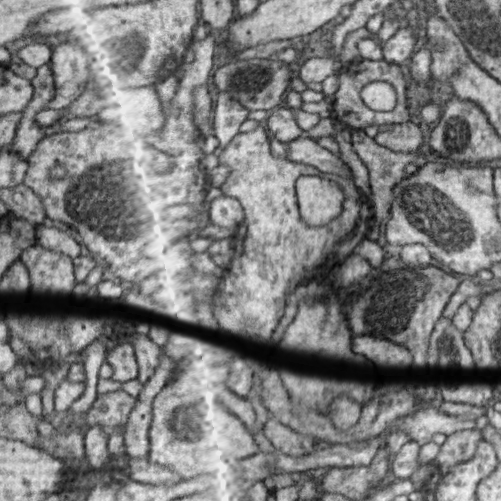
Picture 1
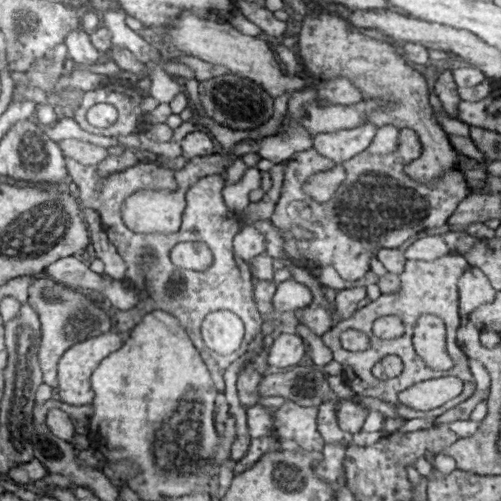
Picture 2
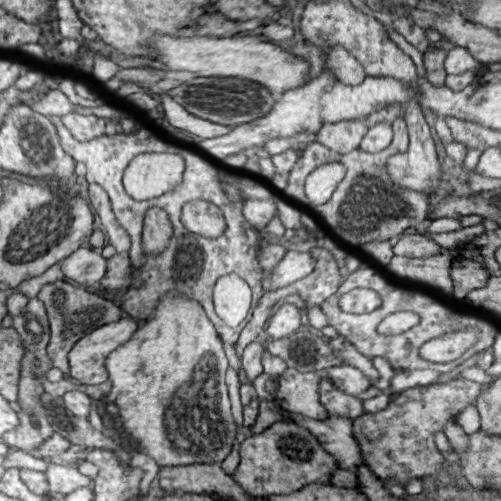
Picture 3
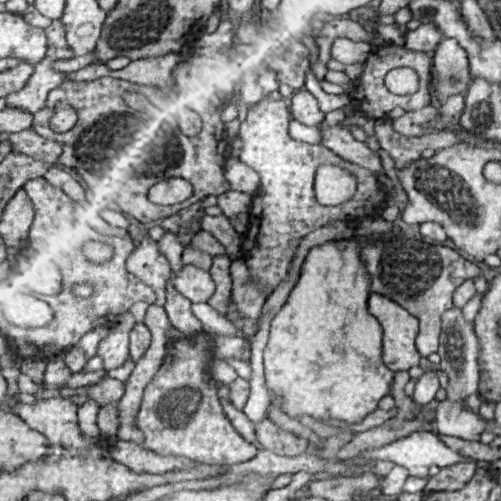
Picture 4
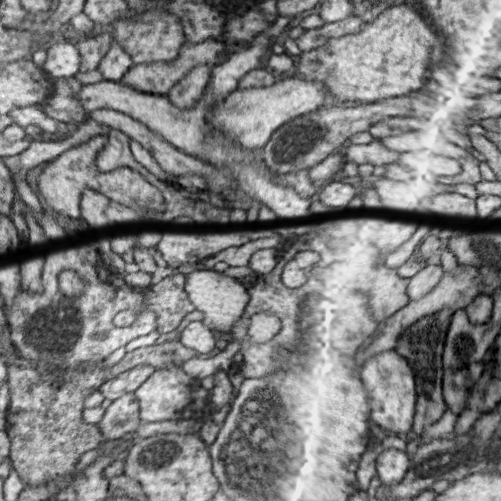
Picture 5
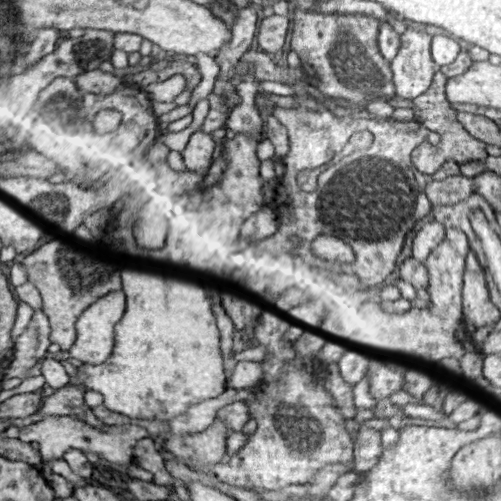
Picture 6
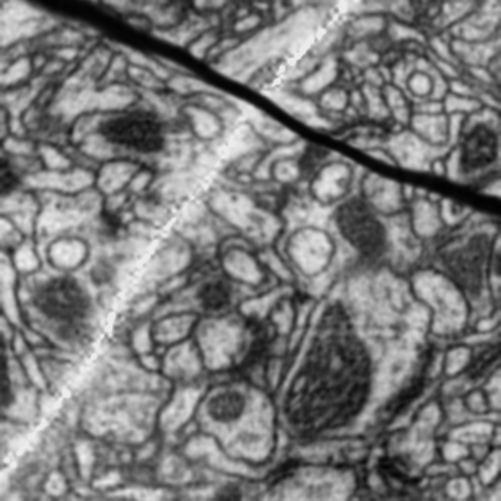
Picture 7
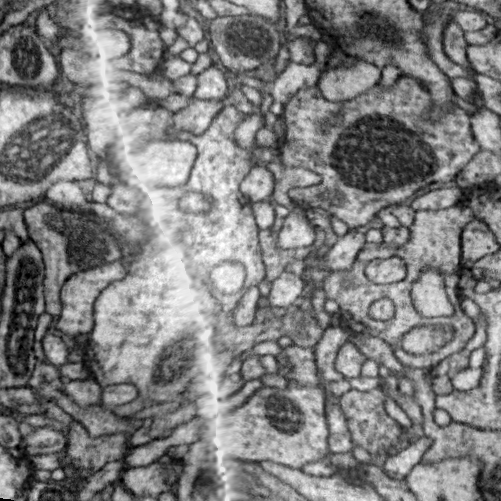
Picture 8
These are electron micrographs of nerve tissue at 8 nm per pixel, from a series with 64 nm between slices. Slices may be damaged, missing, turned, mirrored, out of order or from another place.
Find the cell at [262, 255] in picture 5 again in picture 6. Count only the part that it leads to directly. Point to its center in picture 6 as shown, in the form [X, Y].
[261, 225]

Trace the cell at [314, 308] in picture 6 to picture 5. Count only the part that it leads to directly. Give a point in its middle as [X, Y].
[196, 336]

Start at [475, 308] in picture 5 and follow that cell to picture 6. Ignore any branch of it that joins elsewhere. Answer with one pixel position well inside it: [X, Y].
[24, 312]

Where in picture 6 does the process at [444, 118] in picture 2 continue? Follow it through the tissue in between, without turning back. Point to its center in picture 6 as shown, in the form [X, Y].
[411, 71]

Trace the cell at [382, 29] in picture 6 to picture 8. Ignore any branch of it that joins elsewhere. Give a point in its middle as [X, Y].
[418, 0]

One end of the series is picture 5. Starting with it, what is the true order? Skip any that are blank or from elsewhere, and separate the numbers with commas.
5, 7, 3, 2, 8, 1, 4, 6

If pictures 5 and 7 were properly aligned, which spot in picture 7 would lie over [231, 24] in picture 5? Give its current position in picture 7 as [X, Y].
[197, 6]

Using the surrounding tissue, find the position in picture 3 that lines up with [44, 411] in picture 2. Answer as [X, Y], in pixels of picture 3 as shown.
[59, 392]

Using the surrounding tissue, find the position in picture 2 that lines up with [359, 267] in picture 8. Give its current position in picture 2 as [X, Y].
[363, 325]

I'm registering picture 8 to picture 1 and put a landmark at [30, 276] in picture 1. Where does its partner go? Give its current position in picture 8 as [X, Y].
[460, 226]

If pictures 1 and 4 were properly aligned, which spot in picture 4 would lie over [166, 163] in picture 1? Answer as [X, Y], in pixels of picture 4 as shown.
[190, 122]

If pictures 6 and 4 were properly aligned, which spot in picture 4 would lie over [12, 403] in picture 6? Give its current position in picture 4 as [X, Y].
[465, 423]

